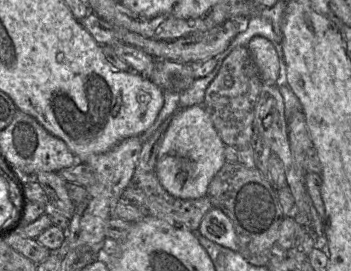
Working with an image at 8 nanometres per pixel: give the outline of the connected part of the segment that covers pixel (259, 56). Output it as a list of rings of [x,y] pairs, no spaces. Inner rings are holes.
[[[253,37],[247,45],[263,84],[276,85],[280,60],[272,43],[263,37]]]

